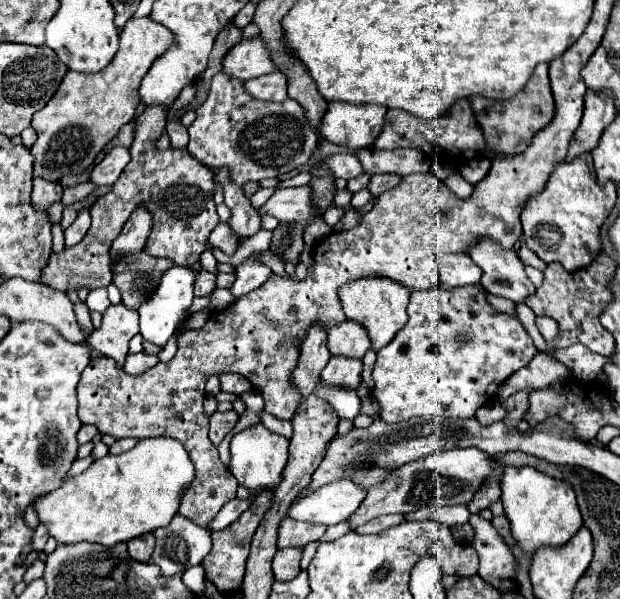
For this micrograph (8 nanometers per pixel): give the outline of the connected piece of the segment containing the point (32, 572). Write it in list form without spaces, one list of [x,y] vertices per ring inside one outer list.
[[[35,559],[35,561],[33,561],[33,565],[27,569],[27,573],[25,573],[23,581],[25,581],[25,583],[31,583],[31,581],[39,579],[39,577],[43,575],[43,567],[45,567],[43,559]]]

